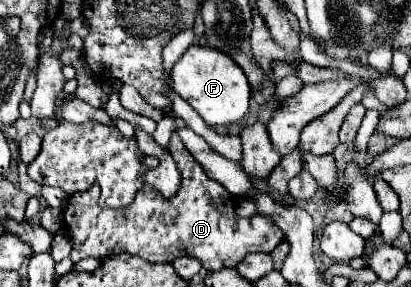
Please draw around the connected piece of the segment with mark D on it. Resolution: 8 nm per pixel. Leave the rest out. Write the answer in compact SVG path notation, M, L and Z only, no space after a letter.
M177 132L172 133L172 137L168 144L168 150L172 155L178 170L182 173L182 185L172 199L164 199L156 189L152 187L142 187L136 197L134 203L130 203L128 207L122 209L102 209L98 205L98 195L100 195L100 187L92 185L88 191L80 191L70 195L66 207L64 207L64 223L66 229L70 233L72 239L72 253L70 259L74 263L78 263L80 259L86 257L96 257L102 259L106 255L112 253L130 253L130 255L138 255L150 263L172 263L178 257L190 255L202 261L204 269L208 271L218 271L222 267L236 267L248 253L272 253L282 241L284 241L284 233L282 229L266 215L252 215L252 217L238 217L234 211L234 199L232 195L214 179L210 179L202 165L196 163L196 159L188 153L184 147Z

